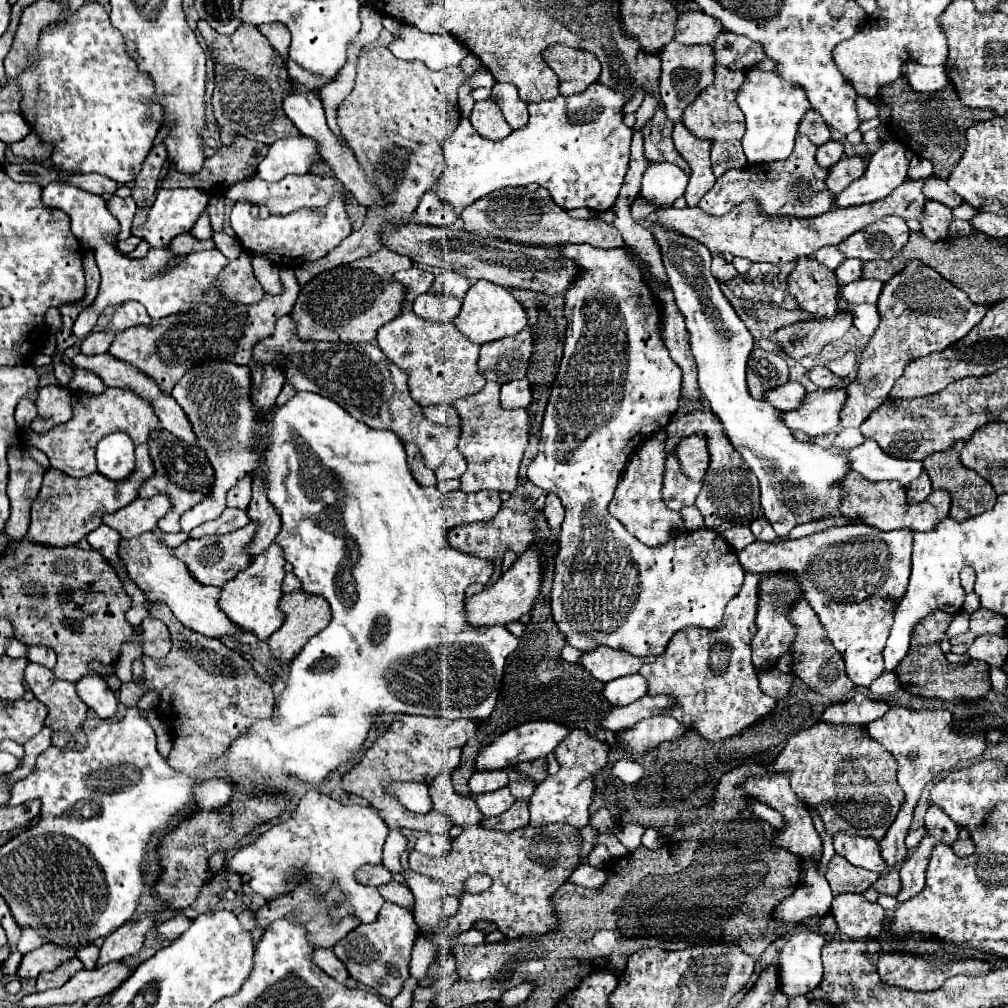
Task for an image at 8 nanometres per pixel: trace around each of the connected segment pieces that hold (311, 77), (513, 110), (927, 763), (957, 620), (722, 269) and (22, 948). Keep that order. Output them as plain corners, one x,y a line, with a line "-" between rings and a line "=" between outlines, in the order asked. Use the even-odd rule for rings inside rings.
294,61
288,63
288,69
290,69
288,73
290,73
292,79
296,79
296,81
300,81
300,83
312,87
312,89
320,89
320,87
324,87
324,77
318,77
318,75
314,75
314,73
310,73
310,71
298,67
=
496,83
492,87
490,99
502,109
502,115
510,123
510,127
518,129
528,121
526,103
518,97
518,89
510,83
=
892,707
888,713
868,725
868,733
872,739
876,739
884,749
888,749
896,761
898,761
898,783
902,791
906,793
904,805
896,817
896,821
890,825
888,833
882,839
882,857
886,861
888,869
898,869
906,855
908,849
904,845
906,831
912,823
912,811
922,795
922,789
926,783
930,783
934,777
938,777
942,771
950,771
958,761
962,759
972,759
980,757
986,749
984,745
984,735
958,735
952,731
952,715
948,711
912,711
906,707
=
961,610
960,613
956,613
956,615
954,615
954,621
950,623
950,627
948,627
948,631
946,631
948,641
950,641
952,637
960,635
960,633
966,633
969,630
969,621
970,615
964,610
=
716,255
712,259
712,273
714,273
714,277
718,281
728,281
728,279
732,279
732,277
738,275
738,271
732,267
732,263
724,261
720,255
=
22,927
22,935
18,939
18,945
16,949
24,955
24,953
30,953
38,947
42,947
46,941
42,941
42,935
38,935
38,929
28,929
28,927

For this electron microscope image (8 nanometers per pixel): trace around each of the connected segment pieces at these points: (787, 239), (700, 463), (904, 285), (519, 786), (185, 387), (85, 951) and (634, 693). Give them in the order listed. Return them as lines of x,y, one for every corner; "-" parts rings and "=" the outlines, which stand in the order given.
906,181
898,189
894,189
894,193
890,193
880,201
858,205
858,207
846,207
846,209
830,209
830,213
818,217
766,217
766,213
762,213
762,209
758,209
754,201
742,201
742,205
734,207
730,213
722,217
710,217
708,213
702,213
702,209
698,207
660,209
646,219
644,227
650,229
654,221
662,221
666,227
704,243
712,253
728,251
734,257
746,257
750,261
786,263
786,261
796,261
798,257
810,257
820,247
838,245
850,233
860,231
872,221
886,215
896,215
902,219
920,219
924,201
926,197
922,195
922,183
=
704,433
682,437
674,449
674,455
678,457
678,463
682,465
682,473
686,473
686,477
690,477
692,481
702,481
710,461
=
908,261
900,273
884,283
878,299
882,323
862,353
856,377
844,387
846,401
840,413
840,425
860,427
872,409
886,401
894,381
902,375
902,369
908,361
942,351
956,343
982,321
986,311
988,305
974,305
966,293
950,285
950,281
944,281
944,277
932,267
922,265
922,261
=
510,769
510,789
514,791
514,795
516,795
516,799
528,799
530,795
532,795
532,791
534,791
534,787
536,785
532,785
528,779
522,779
522,777
518,777
512,769
=
210,361
200,367
194,367
180,379
180,383
172,389
172,397
188,415
194,433
198,437
198,447
206,451
214,471
216,483
208,499
198,503
194,509
186,511
180,519
181,530
190,533
194,527
212,521
216,513
224,511
226,493
244,473
254,473
258,469
256,455
256,411
250,403
250,373
248,367
226,363
226,361
=
90,943
90,945
84,945
82,949
78,949
76,957
82,961
84,969
96,969
96,965
98,965
98,953
100,953
100,945
=
626,675
604,683
604,697
610,705
628,705
646,695
646,679
642,675

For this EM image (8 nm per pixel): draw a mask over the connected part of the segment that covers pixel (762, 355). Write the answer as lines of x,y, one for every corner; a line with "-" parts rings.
758,347
752,349
750,361
748,361
748,371
746,371
746,381
748,381
748,391
756,399
762,399
762,393
778,387
788,381
788,365
782,357
776,353
766,353

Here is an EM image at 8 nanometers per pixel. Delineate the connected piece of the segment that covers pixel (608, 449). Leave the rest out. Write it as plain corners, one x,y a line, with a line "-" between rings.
584,243
566,245
564,255
576,261
582,273
566,293
564,315
568,329
564,357
544,413
540,451
528,467
530,483
556,493
566,509
554,561
552,617
566,641
580,653
606,645
640,657
658,657
676,631
690,625
704,629
720,625
726,603
740,593
744,569
738,565
736,551
712,529
684,531
666,545
648,547
608,513
608,503
630,453
670,423
680,399
682,371
670,359
660,339
658,301
644,281
638,263
626,257
624,249
604,251

